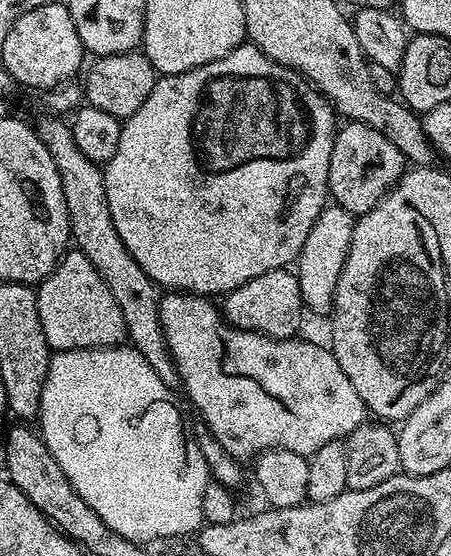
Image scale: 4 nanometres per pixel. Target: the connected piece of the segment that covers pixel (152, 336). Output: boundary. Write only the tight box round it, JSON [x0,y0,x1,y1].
[34,116,180,389]

